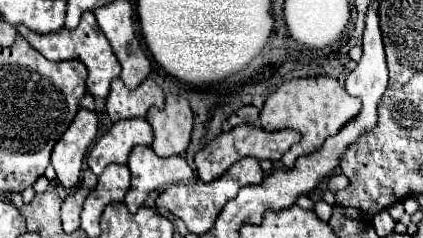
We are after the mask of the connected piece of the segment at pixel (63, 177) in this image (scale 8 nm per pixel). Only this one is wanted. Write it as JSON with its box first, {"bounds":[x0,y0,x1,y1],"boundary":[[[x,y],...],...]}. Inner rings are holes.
{"bounds":[51,110,97,188],"boundary":[[[79,110],[77,118],[69,124],[69,130],[57,140],[51,154],[51,166],[57,172],[57,180],[65,188],[73,188],[79,182],[83,156],[89,144],[97,136],[97,116],[91,110]]]}

